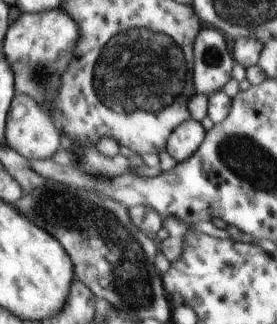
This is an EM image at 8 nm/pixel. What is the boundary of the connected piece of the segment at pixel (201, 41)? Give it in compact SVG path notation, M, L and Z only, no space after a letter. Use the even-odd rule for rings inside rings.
M203 26L193 42L193 84L196 93L212 96L222 90L232 78L233 53L228 50L224 35L215 27Z

